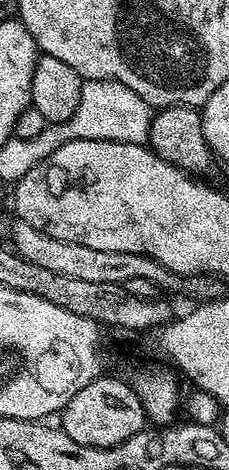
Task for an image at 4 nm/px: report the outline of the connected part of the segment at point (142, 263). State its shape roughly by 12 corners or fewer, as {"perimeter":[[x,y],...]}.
{"perimeter":[[41,235],[31,260],[66,278],[157,289],[181,277],[156,260]]}

